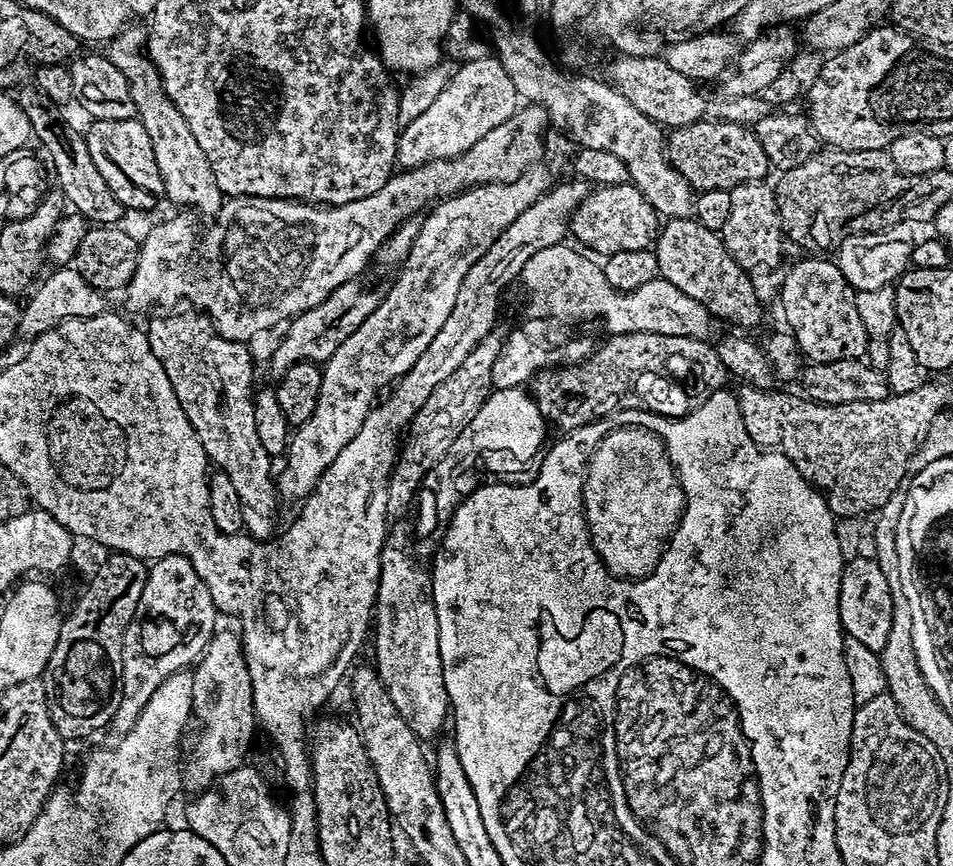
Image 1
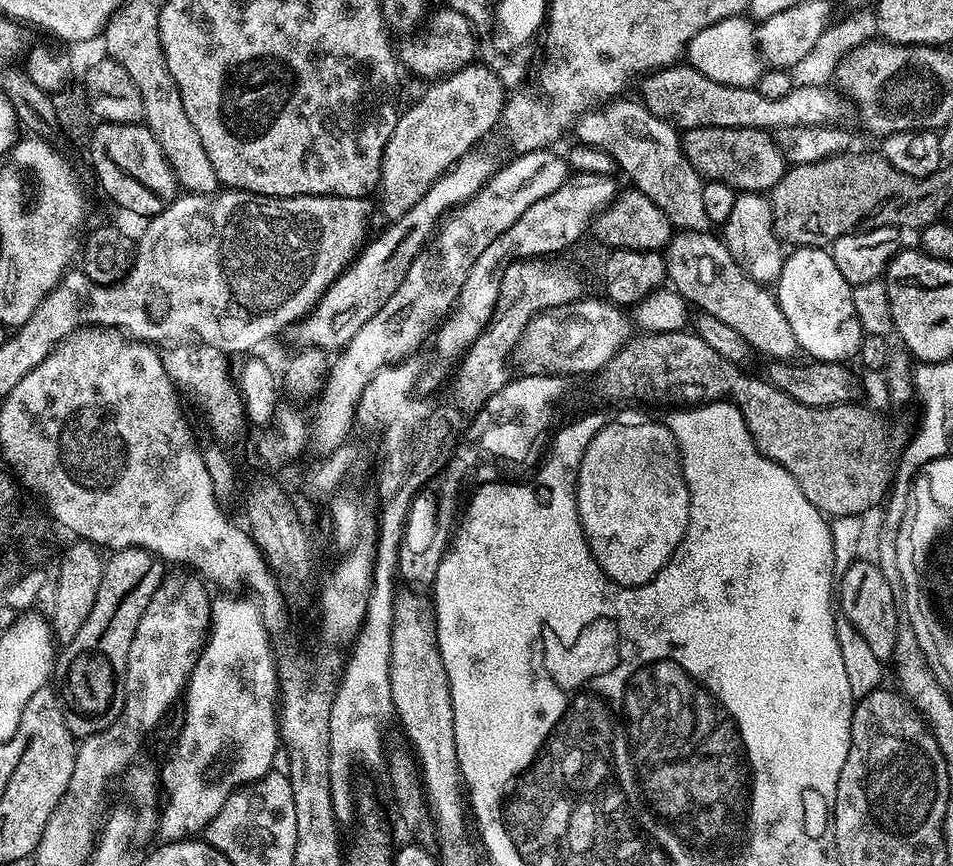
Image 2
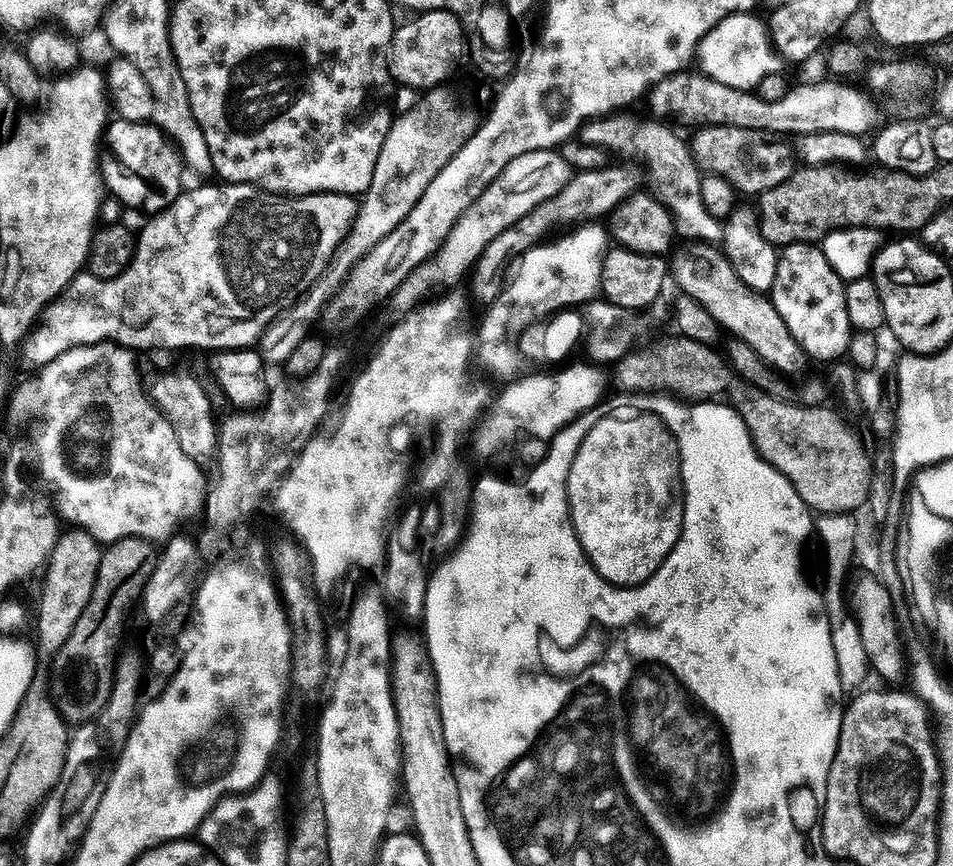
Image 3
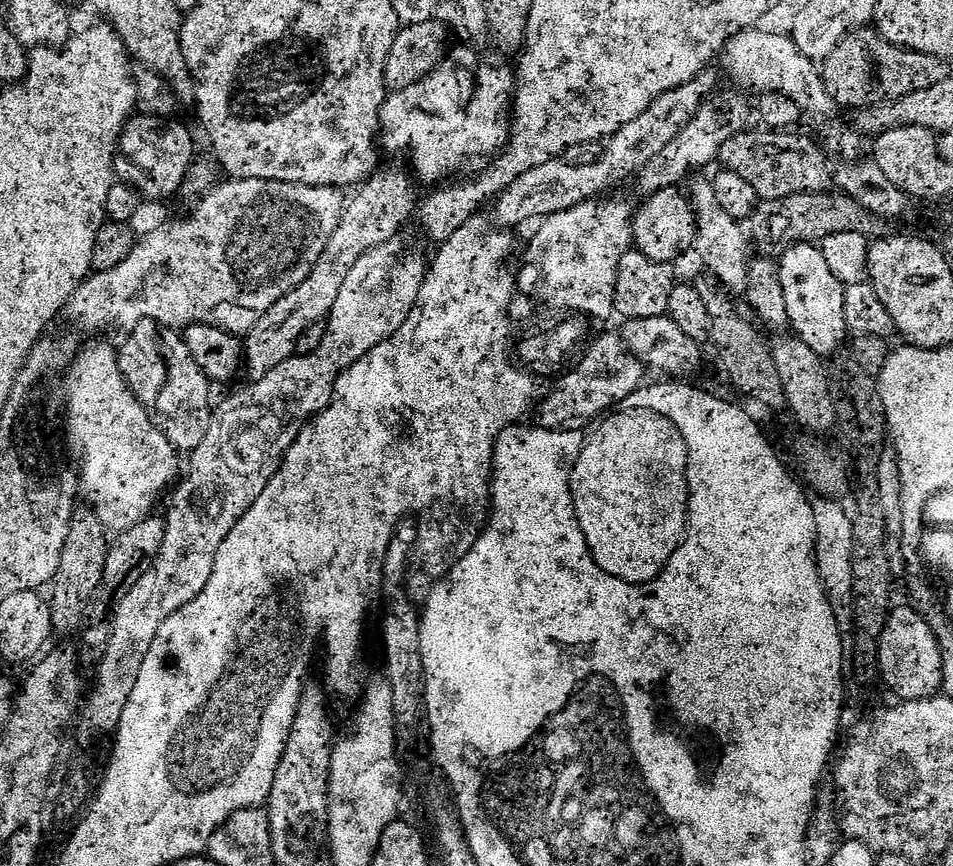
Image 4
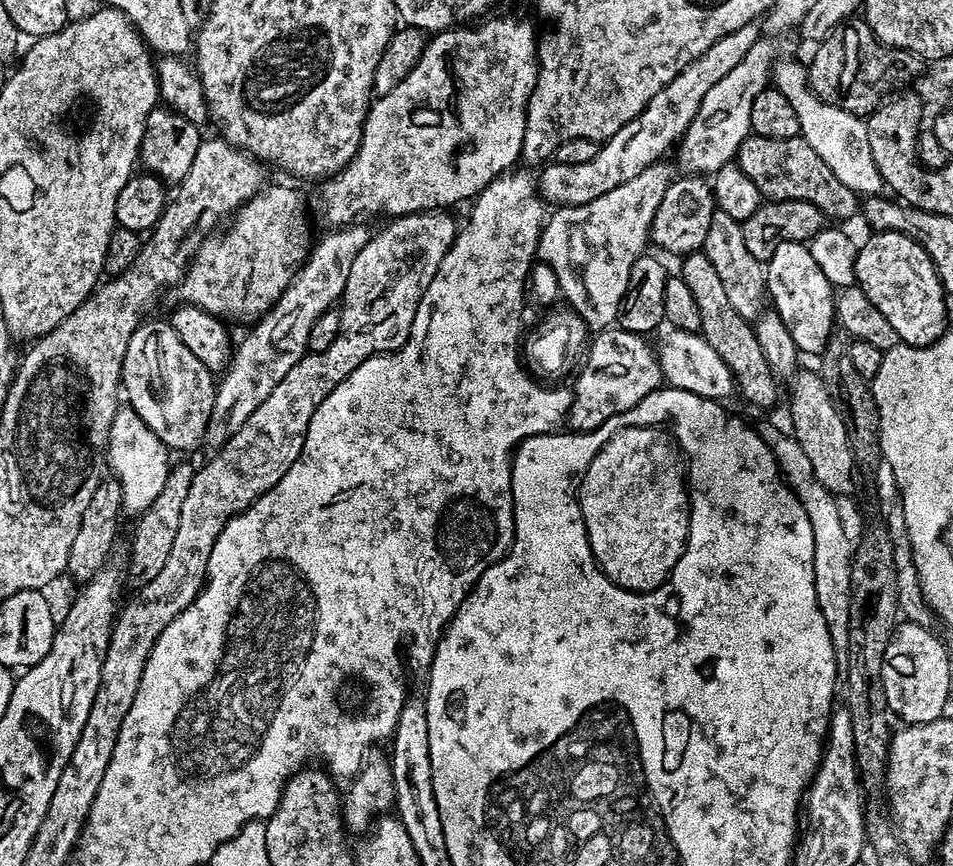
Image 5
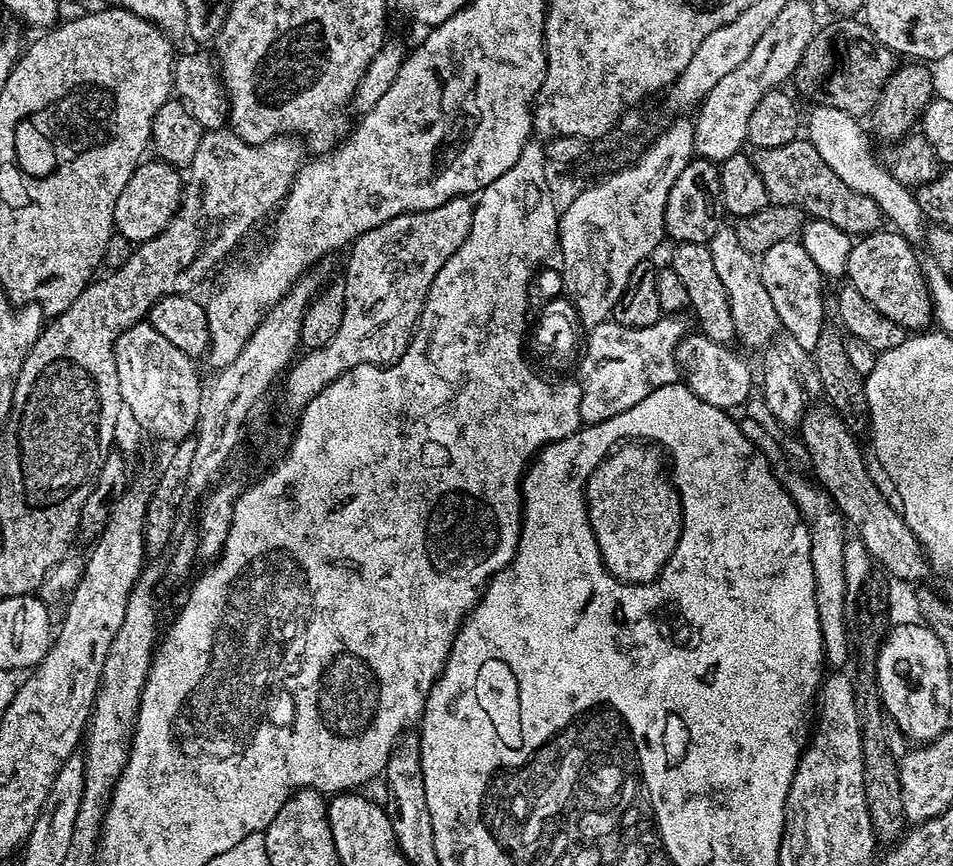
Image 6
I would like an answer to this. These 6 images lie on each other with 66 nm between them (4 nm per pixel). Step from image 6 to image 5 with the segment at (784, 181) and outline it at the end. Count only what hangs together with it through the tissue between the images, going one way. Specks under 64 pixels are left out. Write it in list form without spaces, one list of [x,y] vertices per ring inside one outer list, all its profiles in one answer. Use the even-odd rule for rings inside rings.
[[[751,134],[745,138],[736,152],[734,163],[740,167],[742,174],[746,174],[750,178],[750,182],[754,182],[754,186],[758,186],[761,197],[765,201],[808,200],[810,206],[818,206],[818,210],[822,210],[825,217],[832,219],[833,216],[836,219],[833,221],[836,222],[850,219],[855,212],[857,215],[857,193],[852,192],[850,186],[842,186],[842,182],[838,182],[834,170],[830,170],[830,166],[826,166],[826,162],[822,162],[822,158],[818,158],[818,154],[814,154],[814,150],[801,135],[794,138],[766,138]]]

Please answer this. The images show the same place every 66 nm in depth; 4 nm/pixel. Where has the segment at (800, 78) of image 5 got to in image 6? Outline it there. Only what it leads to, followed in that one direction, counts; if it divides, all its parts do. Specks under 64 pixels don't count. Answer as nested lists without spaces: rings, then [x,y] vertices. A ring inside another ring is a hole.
[[[816,106],[811,109],[813,112],[809,114],[807,113],[806,116],[806,138],[810,143],[814,146],[814,150],[818,150],[818,154],[822,154],[822,162],[826,162],[826,166],[830,166],[830,170],[834,170],[834,174],[838,174],[838,178],[842,178],[842,182],[846,182],[846,186],[850,186],[850,190],[858,190],[858,194],[866,194],[866,198],[874,198],[874,202],[878,202],[878,206],[880,207],[880,215],[883,217],[885,221],[888,220],[893,229],[895,231],[899,232],[901,236],[905,236],[907,240],[911,242],[913,246],[920,246],[925,243],[926,240],[926,217],[922,209],[918,206],[918,202],[916,201],[916,193],[913,191],[911,187],[908,187],[906,185],[901,184],[898,182],[898,179],[891,176],[891,174],[888,173],[887,169],[884,168],[884,165],[881,163],[881,157],[877,155],[875,152],[872,153],[872,144],[870,141],[868,141],[869,133],[866,131],[864,133],[864,128],[859,119],[857,117],[851,116],[850,114],[846,114],[846,110],[834,110],[830,106]]]

